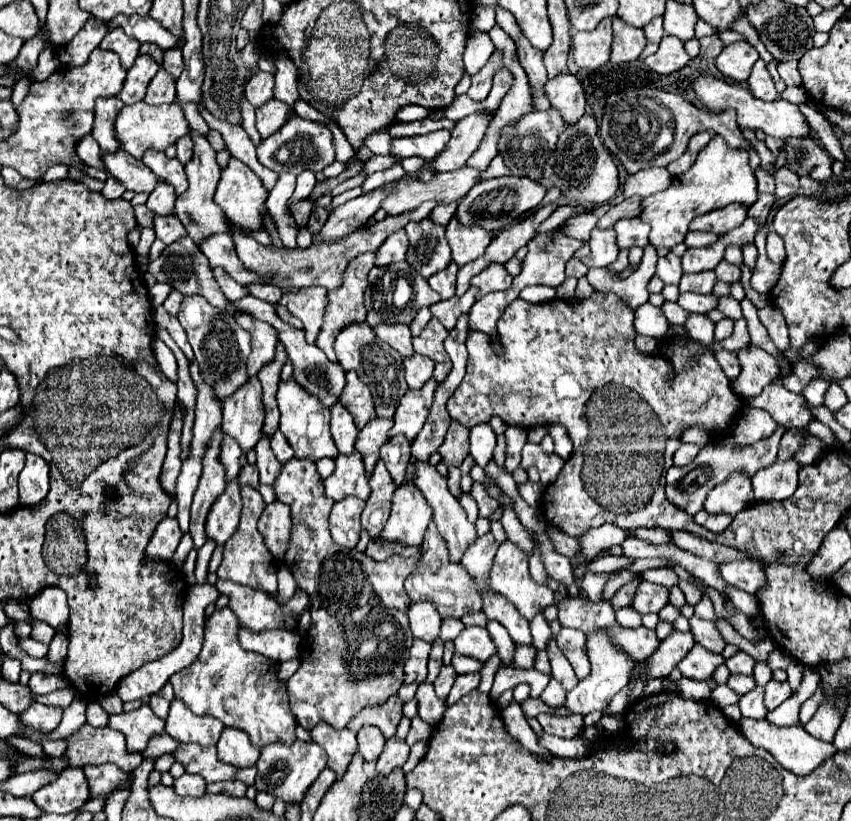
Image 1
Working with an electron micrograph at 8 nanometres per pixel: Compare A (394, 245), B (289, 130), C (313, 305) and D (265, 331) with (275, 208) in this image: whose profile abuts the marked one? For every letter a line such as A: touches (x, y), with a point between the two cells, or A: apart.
A: apart
B: touches (288, 172)
C: apart
D: apart

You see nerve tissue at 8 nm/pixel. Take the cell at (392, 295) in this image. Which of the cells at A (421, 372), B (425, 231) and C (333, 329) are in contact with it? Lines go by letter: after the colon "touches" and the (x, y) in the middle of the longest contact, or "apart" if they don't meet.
A: apart
B: touches (416, 270)
C: touches (363, 294)

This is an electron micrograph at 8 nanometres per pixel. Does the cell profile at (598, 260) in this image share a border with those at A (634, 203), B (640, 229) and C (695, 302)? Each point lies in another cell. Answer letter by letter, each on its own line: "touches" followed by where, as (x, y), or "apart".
A: touches (605, 228)
B: touches (616, 238)
C: apart

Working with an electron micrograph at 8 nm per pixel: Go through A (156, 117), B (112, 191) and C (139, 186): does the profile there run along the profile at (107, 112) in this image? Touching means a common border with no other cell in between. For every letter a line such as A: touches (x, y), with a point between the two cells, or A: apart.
A: touches (115, 128)
B: apart
C: touches (112, 152)

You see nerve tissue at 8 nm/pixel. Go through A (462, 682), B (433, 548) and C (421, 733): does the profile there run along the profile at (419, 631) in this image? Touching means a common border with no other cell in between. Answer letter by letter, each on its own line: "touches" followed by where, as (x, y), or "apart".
A: apart
B: touches (433, 603)
C: apart

